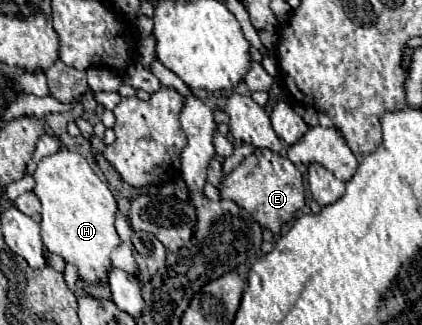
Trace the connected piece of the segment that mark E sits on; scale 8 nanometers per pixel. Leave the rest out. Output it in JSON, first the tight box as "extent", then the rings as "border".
{"extent":[220,149,304,233],"border":[[[256,149],[248,155],[232,173],[228,173],[220,187],[222,199],[232,199],[244,211],[260,223],[260,227],[280,233],[282,225],[292,219],[292,215],[304,207],[304,181],[302,173],[292,165],[290,159],[280,157],[268,149]]]}

